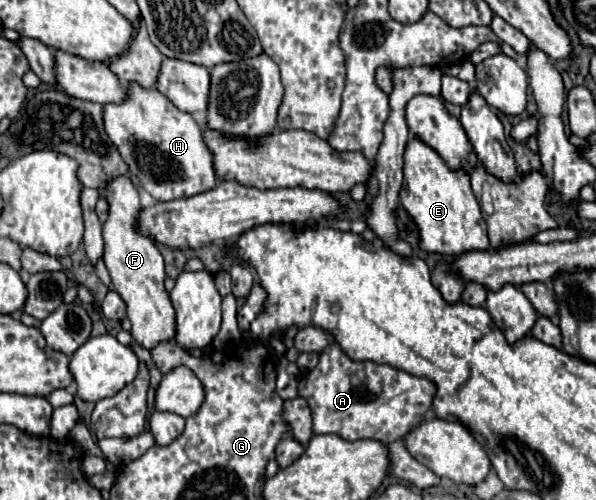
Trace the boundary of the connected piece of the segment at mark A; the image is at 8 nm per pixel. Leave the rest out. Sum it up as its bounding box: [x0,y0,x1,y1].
[298,343,436,443]

